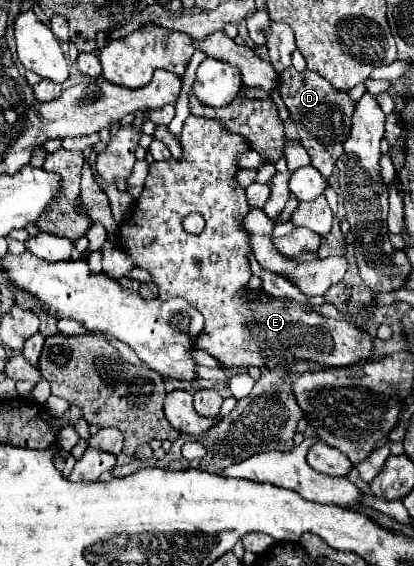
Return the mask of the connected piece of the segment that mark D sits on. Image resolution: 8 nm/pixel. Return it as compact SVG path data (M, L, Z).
M292 66L280 74L280 96L298 124L298 134L302 136L302 146L312 158L312 166L328 180L336 160L342 154L342 142L350 132L350 116L354 112L354 100L346 92L330 88L328 80L322 80L312 70L296 72Z

